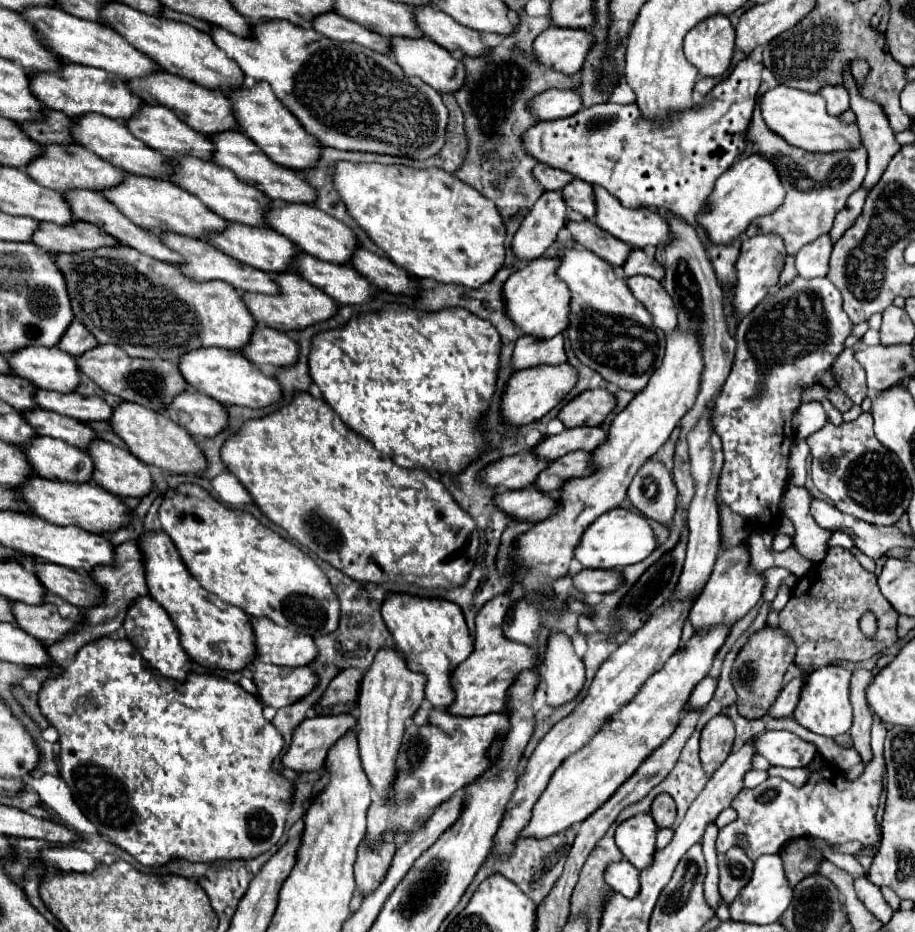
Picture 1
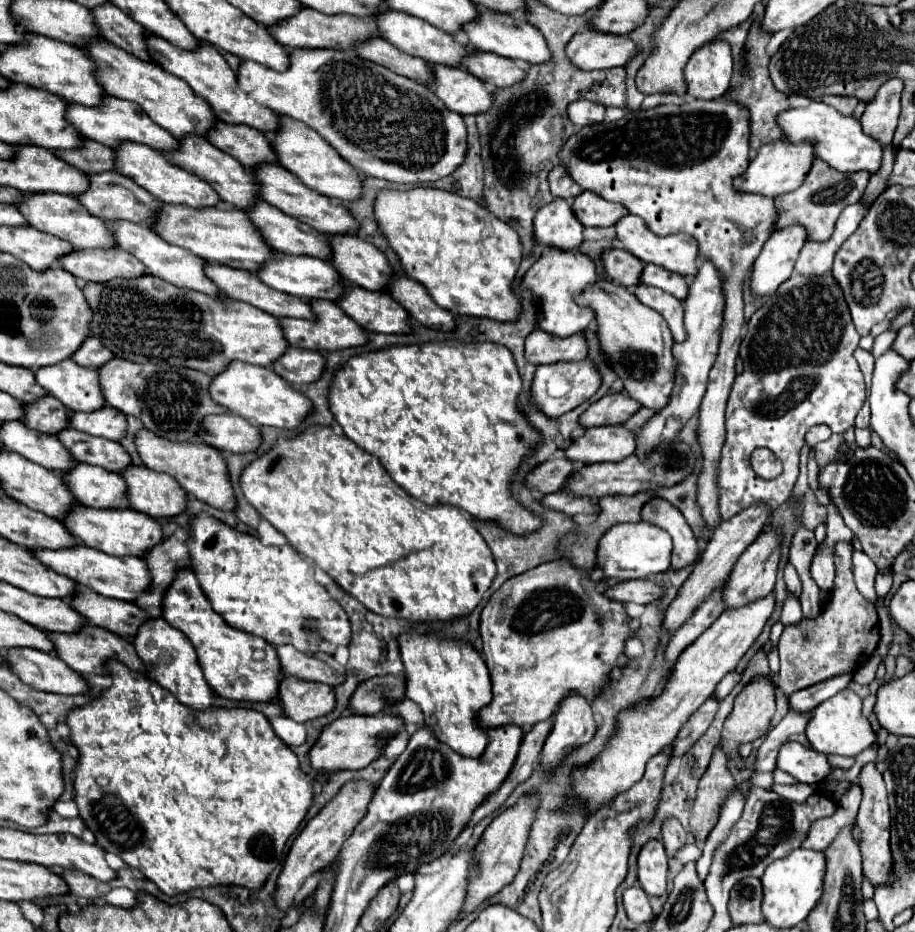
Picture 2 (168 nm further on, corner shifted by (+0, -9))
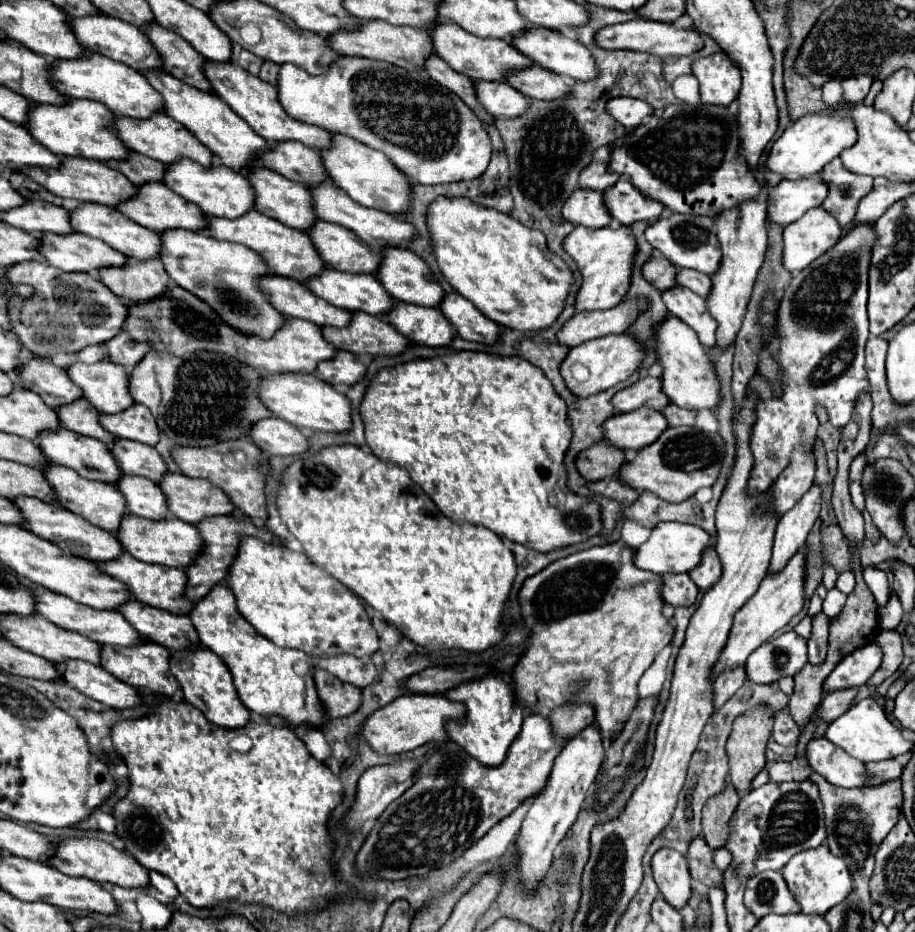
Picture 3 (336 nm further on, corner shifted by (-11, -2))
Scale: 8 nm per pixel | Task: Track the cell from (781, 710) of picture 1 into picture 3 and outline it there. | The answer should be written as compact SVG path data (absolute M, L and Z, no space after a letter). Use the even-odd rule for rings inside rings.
M875 642L857 648L851 652L851 656L845 656L845 660L839 662L839 668L835 668L835 672L831 672L831 676L825 680L825 690L863 686L879 668L881 658L883 652Z

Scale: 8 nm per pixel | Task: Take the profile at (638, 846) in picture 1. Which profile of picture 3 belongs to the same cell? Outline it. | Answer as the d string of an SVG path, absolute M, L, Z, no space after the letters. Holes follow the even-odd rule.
M661 848L653 856L653 876L663 898L677 910L681 910L691 898L691 874L685 856L677 850Z

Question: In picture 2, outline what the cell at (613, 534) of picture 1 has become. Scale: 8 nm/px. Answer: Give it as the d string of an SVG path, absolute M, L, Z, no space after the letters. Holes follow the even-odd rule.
M644 521L616 523L616 527L610 527L608 535L600 539L600 547L596 549L596 567L602 569L606 579L614 581L646 579L670 567L670 553L672 553L672 539L664 529L652 527L650 523Z

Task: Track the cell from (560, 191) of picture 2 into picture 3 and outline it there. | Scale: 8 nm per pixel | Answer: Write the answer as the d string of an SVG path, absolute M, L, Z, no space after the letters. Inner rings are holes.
M609 146L599 148L593 154L591 164L579 176L581 188L593 188L593 190L607 190L607 188L611 188L619 180L619 174L609 170L609 160L611 160L611 148Z

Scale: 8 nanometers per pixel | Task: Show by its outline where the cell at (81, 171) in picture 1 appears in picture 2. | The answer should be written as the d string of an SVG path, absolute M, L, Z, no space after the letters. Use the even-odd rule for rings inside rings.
M106 171L106 173L96 173L88 175L88 191L84 195L76 195L76 201L86 207L90 215L96 215L100 219L126 219L132 223L146 223L150 225L154 219L154 213L162 205L156 201L146 189L136 185L130 177L120 175L116 171Z

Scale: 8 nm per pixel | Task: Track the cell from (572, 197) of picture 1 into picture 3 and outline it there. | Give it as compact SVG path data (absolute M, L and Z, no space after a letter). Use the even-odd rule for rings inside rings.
M621 178L615 186L605 190L605 206L609 214L625 226L631 226L633 222L639 222L639 220L655 222L665 210L663 204L659 204L657 200L651 200L649 196L643 196L625 178Z

